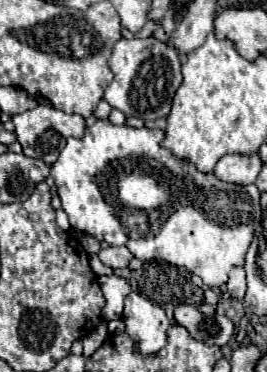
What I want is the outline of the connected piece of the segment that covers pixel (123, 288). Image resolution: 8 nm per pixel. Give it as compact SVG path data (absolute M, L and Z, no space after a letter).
M109 275L109 277L99 277L99 285L105 297L105 307L103 315L107 319L121 319L123 313L123 301L131 293L131 285L125 277Z

